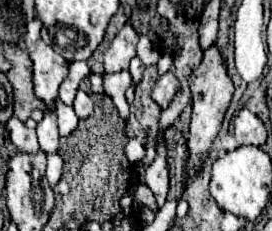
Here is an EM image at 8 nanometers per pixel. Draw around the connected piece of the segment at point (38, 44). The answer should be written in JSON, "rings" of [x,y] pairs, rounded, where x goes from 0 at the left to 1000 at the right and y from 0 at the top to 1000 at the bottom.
{"rings":[[[129,74],[121,91],[99,100],[85,177],[121,264],[129,403],[165,446],[188,446],[210,420],[217,368],[246,325],[254,273],[217,229],[202,229],[173,186],[158,186],[143,134],[151,134],[151,91]]]}

